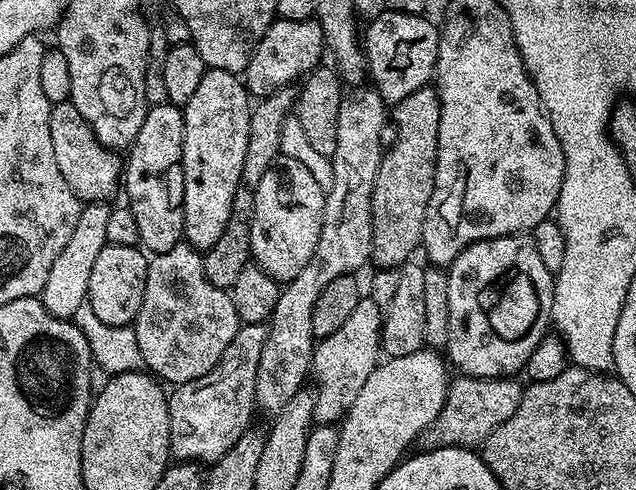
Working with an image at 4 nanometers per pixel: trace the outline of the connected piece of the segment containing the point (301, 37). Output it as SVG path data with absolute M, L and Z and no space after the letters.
M277 18L272 21L271 26L266 30L266 34L262 34L262 38L256 44L250 62L244 67L242 79L253 97L263 98L269 96L271 92L278 91L279 88L295 85L297 81L307 76L313 68L321 63L320 55L323 57L325 52L324 35L315 19L282 20Z

